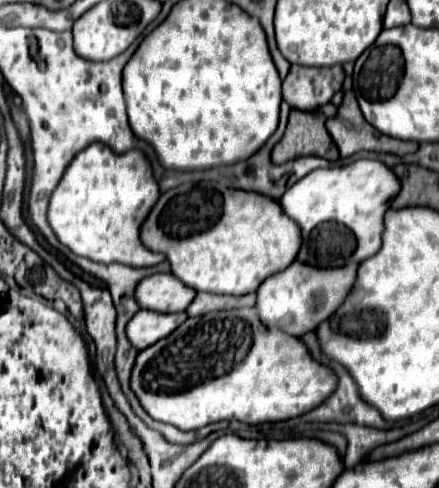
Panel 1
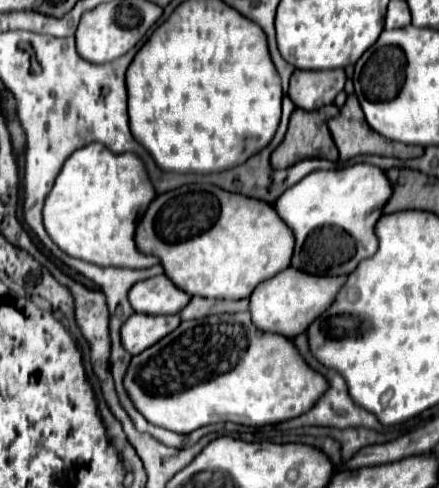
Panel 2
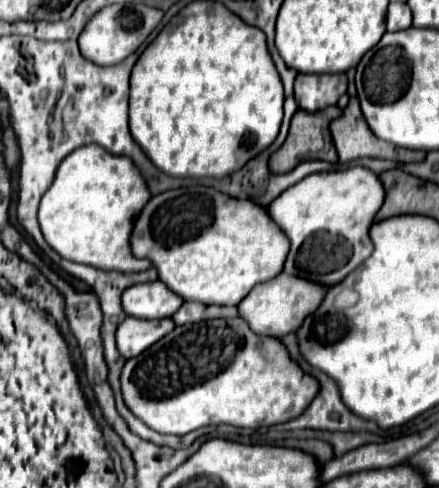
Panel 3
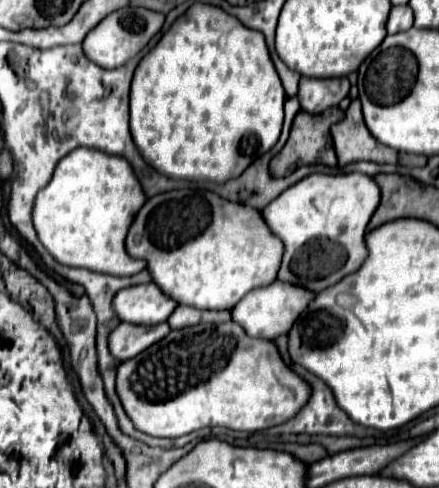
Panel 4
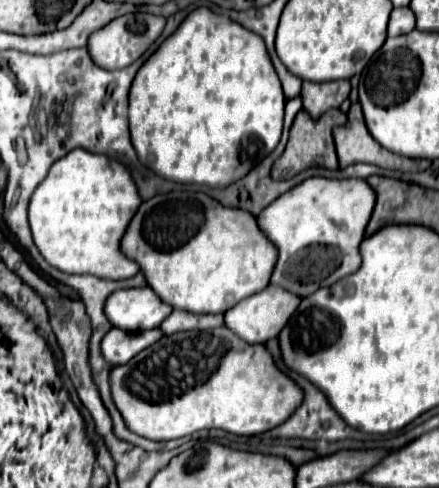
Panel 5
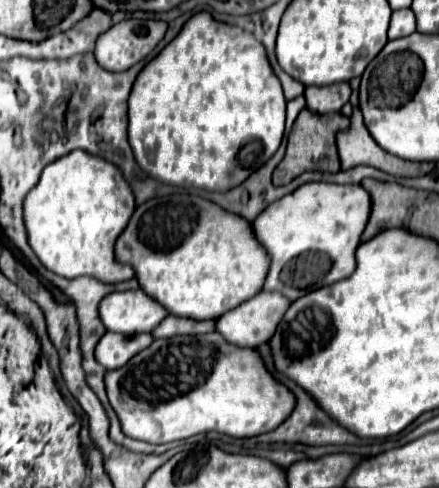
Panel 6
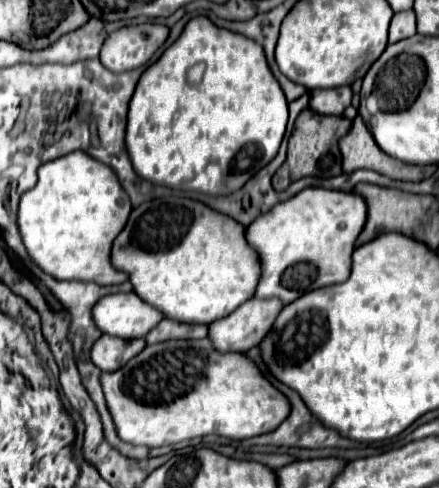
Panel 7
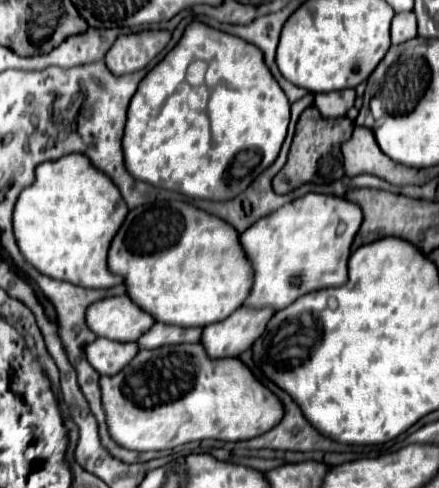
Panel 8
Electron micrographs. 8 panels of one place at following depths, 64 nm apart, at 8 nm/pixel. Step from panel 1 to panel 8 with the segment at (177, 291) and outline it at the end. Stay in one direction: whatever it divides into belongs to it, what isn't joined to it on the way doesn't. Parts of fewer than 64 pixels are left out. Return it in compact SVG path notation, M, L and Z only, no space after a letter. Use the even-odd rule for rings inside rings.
M126 294L94 302L86 310L86 324L98 338L114 342L136 342L154 324L152 316L140 312Z

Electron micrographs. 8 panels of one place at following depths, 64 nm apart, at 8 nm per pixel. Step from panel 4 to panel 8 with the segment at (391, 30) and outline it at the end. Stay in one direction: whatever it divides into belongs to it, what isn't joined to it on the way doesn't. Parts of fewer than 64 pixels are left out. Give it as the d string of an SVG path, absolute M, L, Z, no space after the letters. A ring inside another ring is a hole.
M414 12L396 14L392 20L392 44L402 44L416 38L416 16Z

